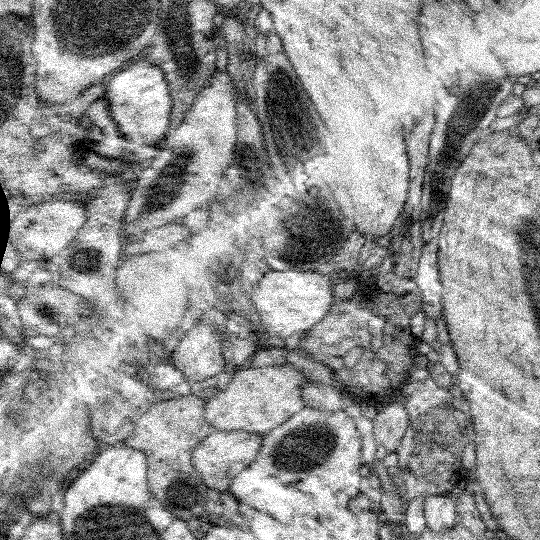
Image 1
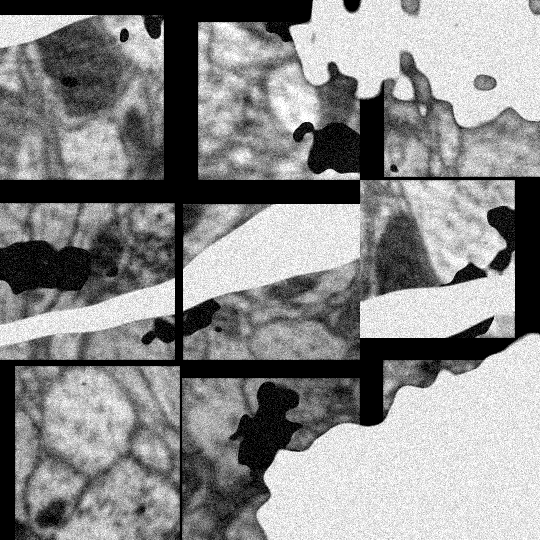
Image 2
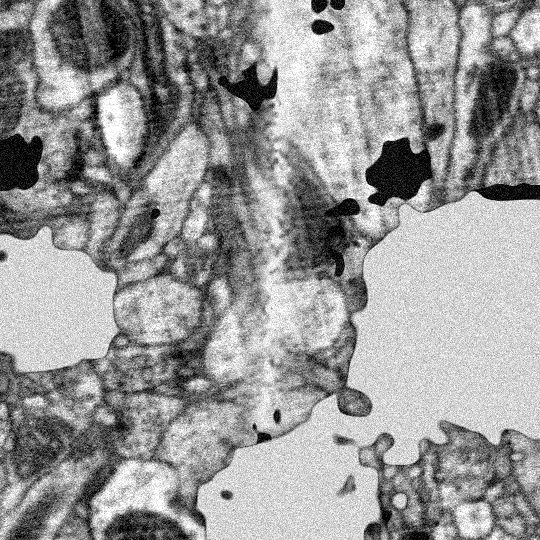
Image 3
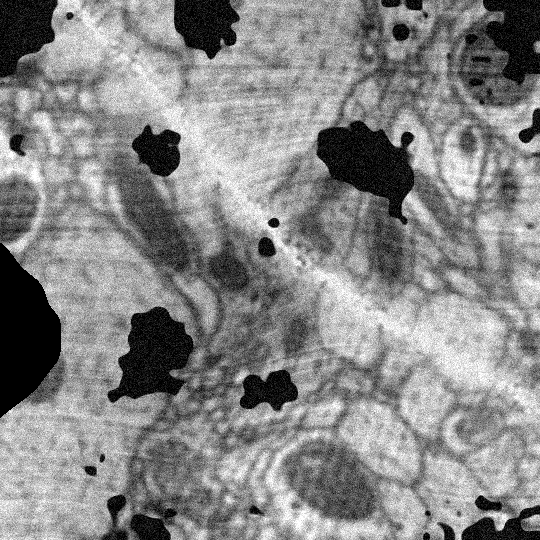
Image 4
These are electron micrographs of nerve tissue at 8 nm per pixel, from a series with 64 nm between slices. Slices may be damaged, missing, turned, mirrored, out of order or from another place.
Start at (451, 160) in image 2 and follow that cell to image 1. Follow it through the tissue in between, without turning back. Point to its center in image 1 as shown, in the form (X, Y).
(426, 272)

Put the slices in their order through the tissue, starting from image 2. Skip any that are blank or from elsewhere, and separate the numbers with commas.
2, 3, 1, 4

